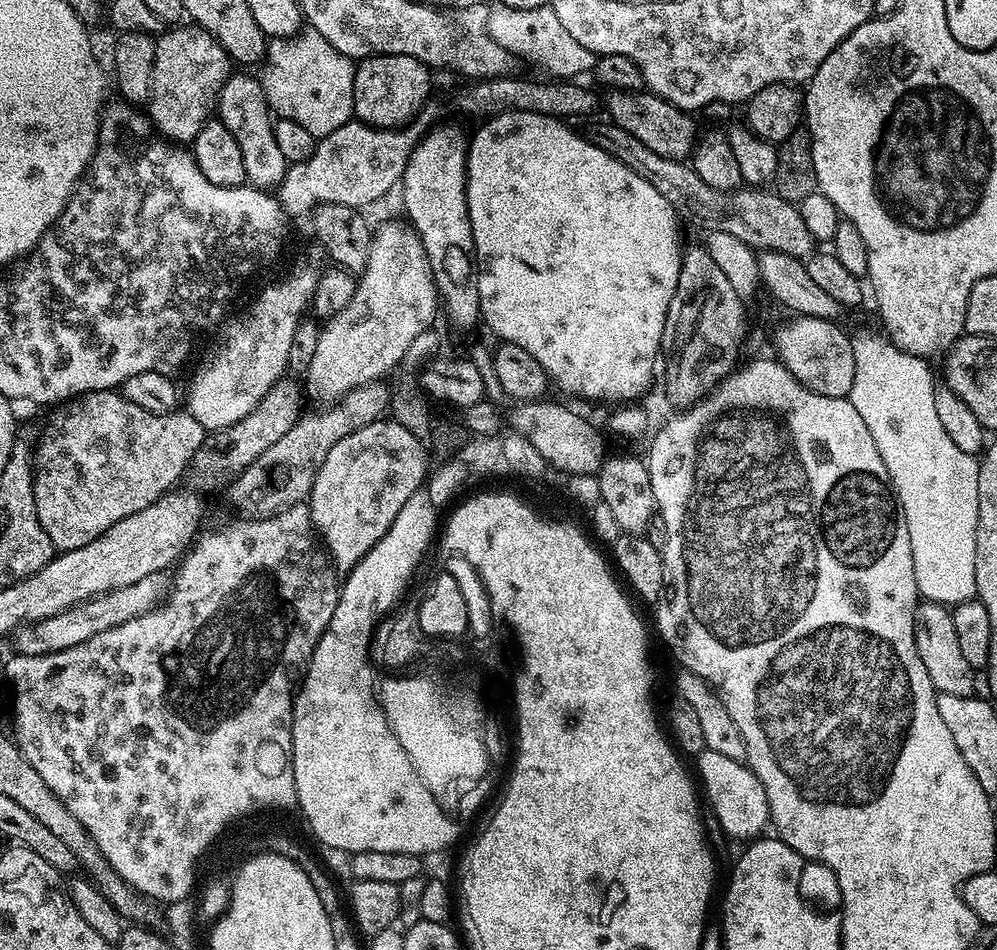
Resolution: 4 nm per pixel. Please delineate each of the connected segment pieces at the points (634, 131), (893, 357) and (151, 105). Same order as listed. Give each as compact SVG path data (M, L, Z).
M609 91L607 119L629 131L634 138L648 146L655 154L662 158L687 161L696 147L698 131L696 124L691 120L685 109L674 106L669 100L663 100L650 91L617 92Z
M858 334L852 336L854 386L848 391L847 399L851 400L854 410L858 410L862 422L866 422L866 430L870 430L870 434L874 438L874 446L878 446L878 454L888 471L887 481L892 485L892 490L896 493L896 503L899 504L900 510L906 518L906 526L910 534L910 550L914 558L914 578L916 579L917 593L925 601L933 604L955 606L976 596L974 550L976 549L976 531L978 530L978 470L980 469L980 462L976 456L958 450L957 446L954 446L953 439L946 434L945 427L941 425L941 421L937 417L937 411L934 410L934 390L938 384L935 379L932 380L932 372L928 369L929 361L922 356L912 356L887 339L884 340L878 340L870 336L858 336Z
M195 26L182 27L173 27L168 33L165 31L156 40L152 97L148 99L146 112L157 133L165 140L177 146L188 146L205 122L213 119L220 91L228 81L234 64L209 32Z

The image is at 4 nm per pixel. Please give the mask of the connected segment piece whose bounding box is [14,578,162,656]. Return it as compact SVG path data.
M149 578L134 586L119 588L108 593L107 596L97 596L94 600L86 600L82 606L71 608L68 612L54 614L45 620L37 620L21 627L14 636L14 641L16 640L17 646L20 647L17 649L34 650L37 656L70 650L72 646L85 644L96 634L102 634L114 626L122 626L123 623L144 616L161 603L162 592L160 596L160 588L155 584L156 582L155 579Z

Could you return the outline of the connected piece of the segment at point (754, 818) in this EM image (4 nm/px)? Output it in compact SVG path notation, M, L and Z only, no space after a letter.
M707 750L695 757L694 764L700 771L700 780L704 783L702 796L712 807L720 828L732 840L744 840L751 842L765 835L764 827L770 824L768 815L768 803L766 802L766 790L762 790L762 782L753 774L747 763L734 758L726 758L726 754L709 752Z

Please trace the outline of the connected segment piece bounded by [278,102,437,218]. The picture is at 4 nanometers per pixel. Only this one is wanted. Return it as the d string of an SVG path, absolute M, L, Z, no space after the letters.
M425 104L416 119L403 128L374 128L353 118L333 133L319 137L314 154L310 154L306 162L291 165L278 186L278 199L284 215L289 218L307 217L321 204L363 210L368 203L381 198L386 190L399 185L410 154L437 123L434 104Z

